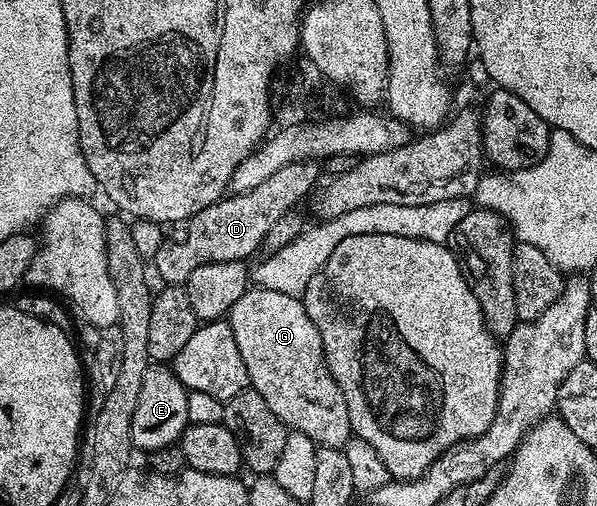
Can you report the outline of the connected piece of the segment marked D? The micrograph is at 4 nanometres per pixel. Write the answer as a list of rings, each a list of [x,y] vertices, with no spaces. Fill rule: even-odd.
[[[318,161],[291,162],[262,181],[257,188],[232,193],[201,208],[201,212],[187,219],[187,231],[184,232],[183,238],[177,239],[176,242],[165,240],[161,248],[157,248],[153,270],[155,266],[156,272],[164,278],[164,283],[183,284],[196,268],[201,268],[201,264],[250,259],[250,254],[262,247],[265,236],[278,224],[281,216],[296,209],[300,205],[299,200],[316,189],[315,181],[318,180],[319,174],[321,175],[321,166]]]

